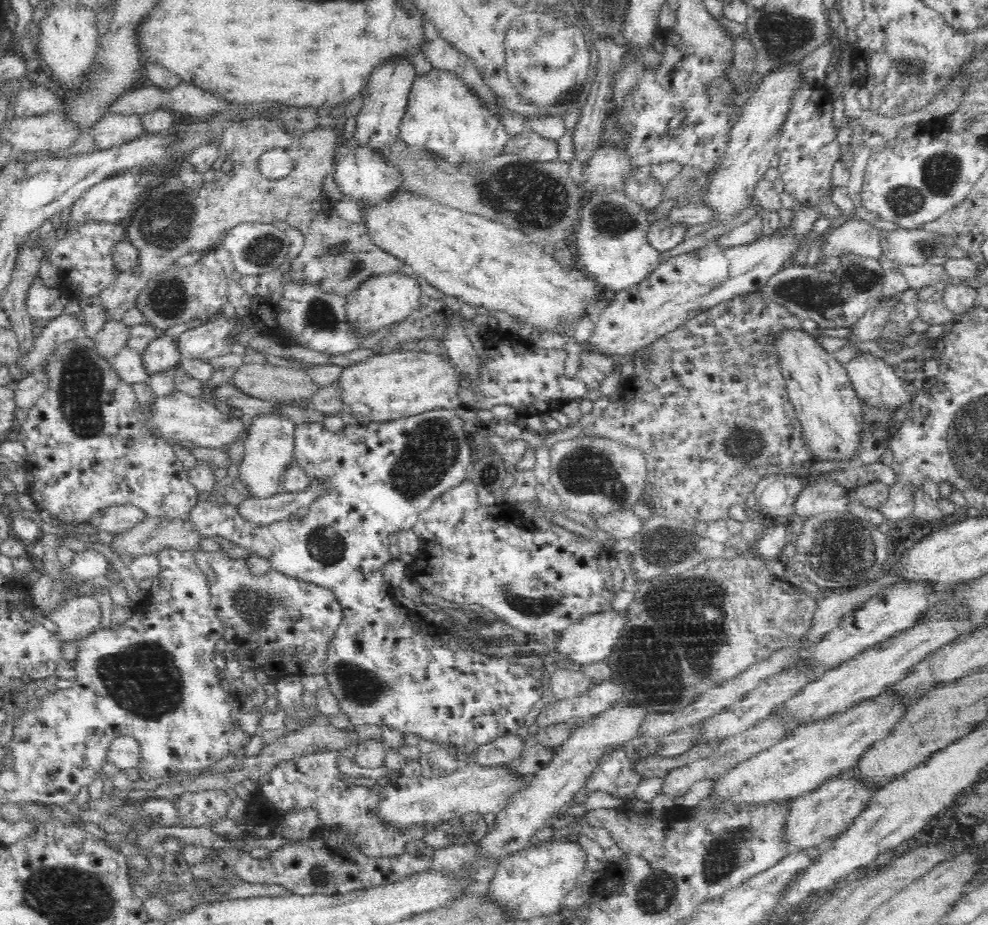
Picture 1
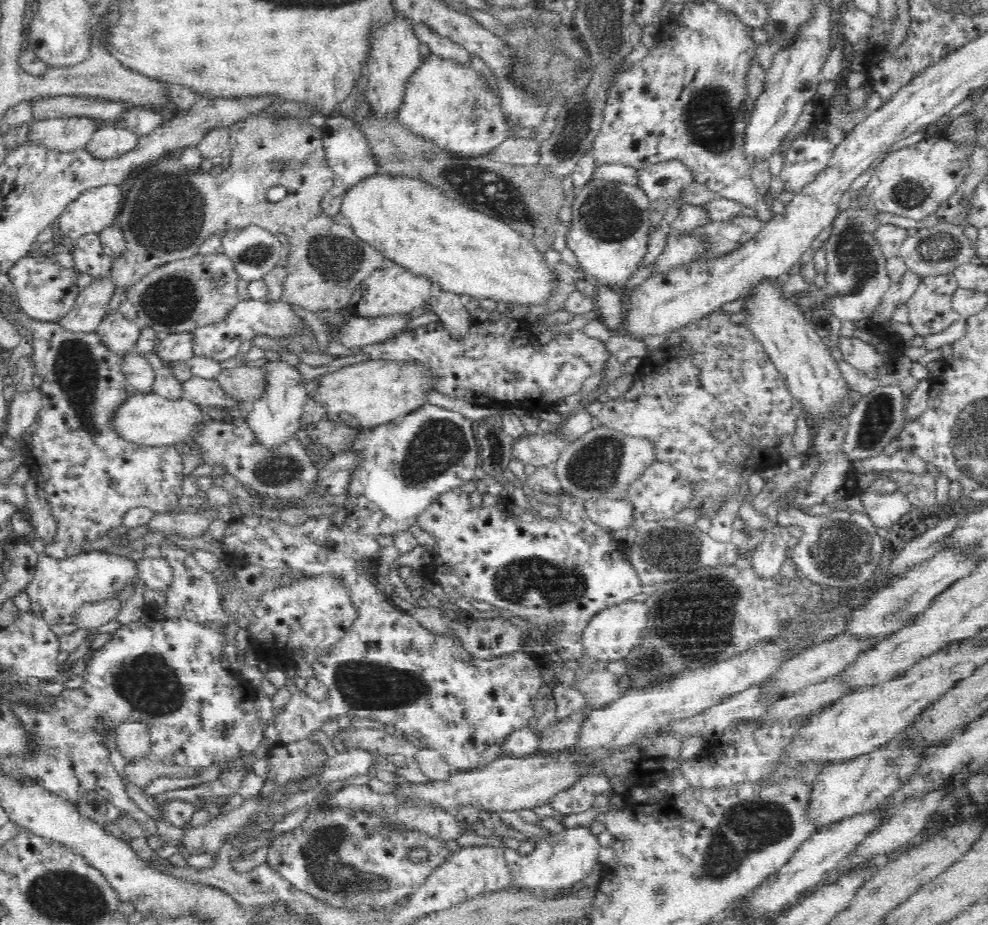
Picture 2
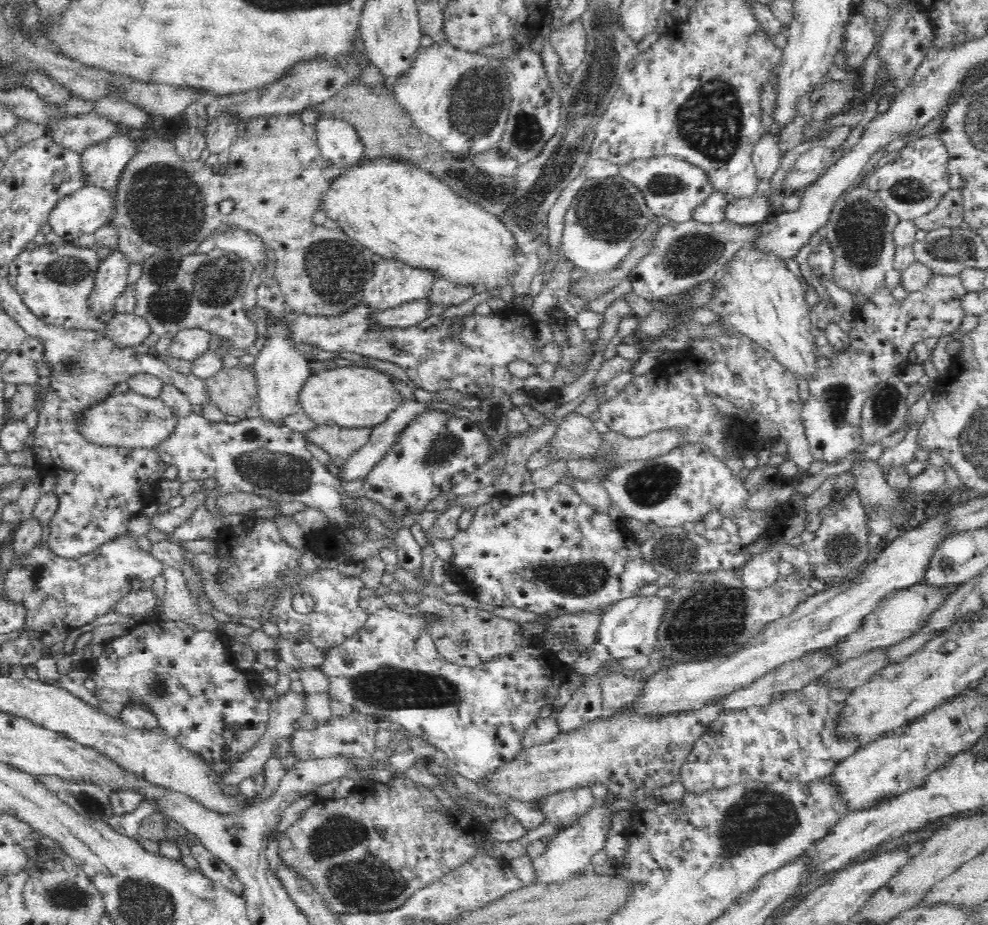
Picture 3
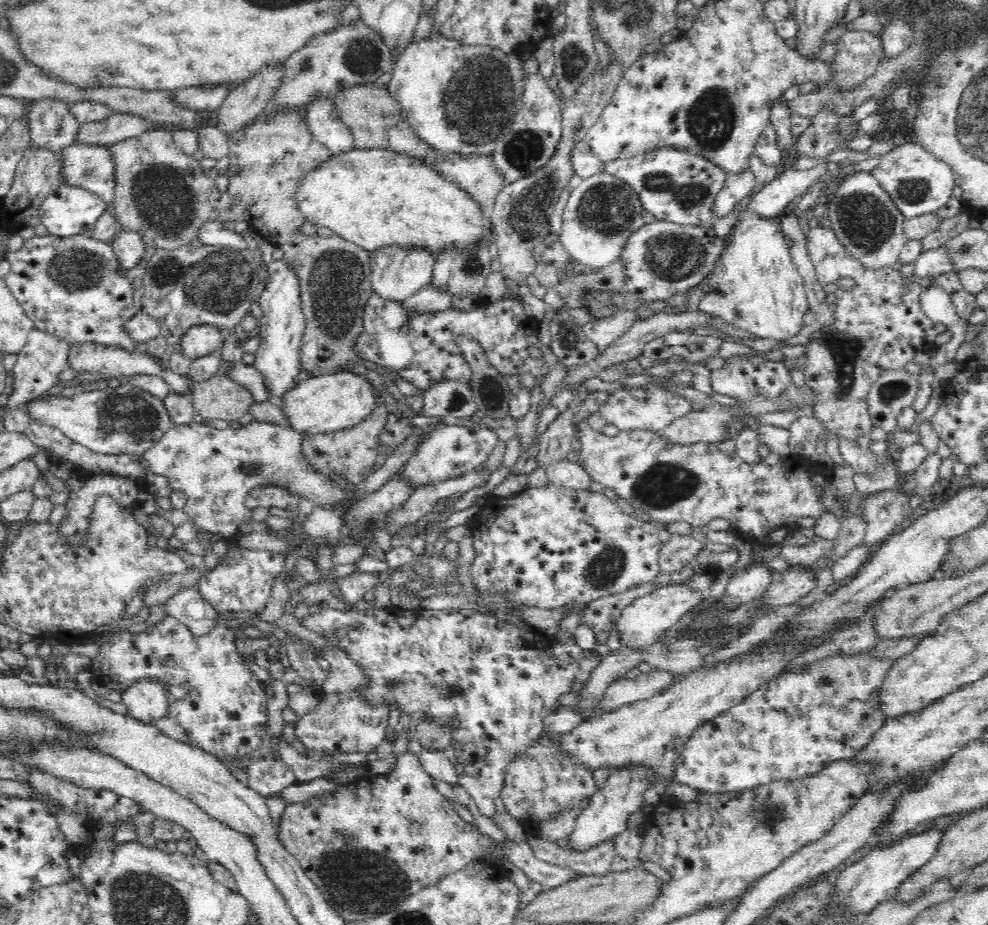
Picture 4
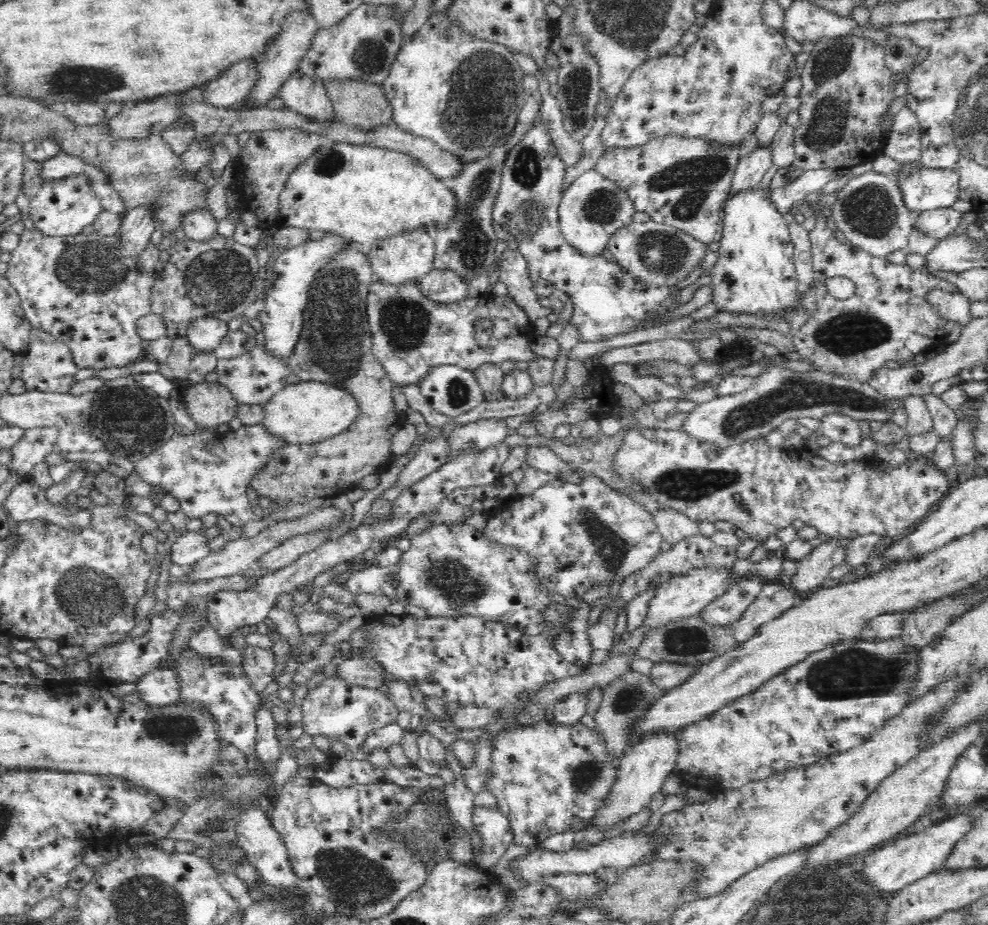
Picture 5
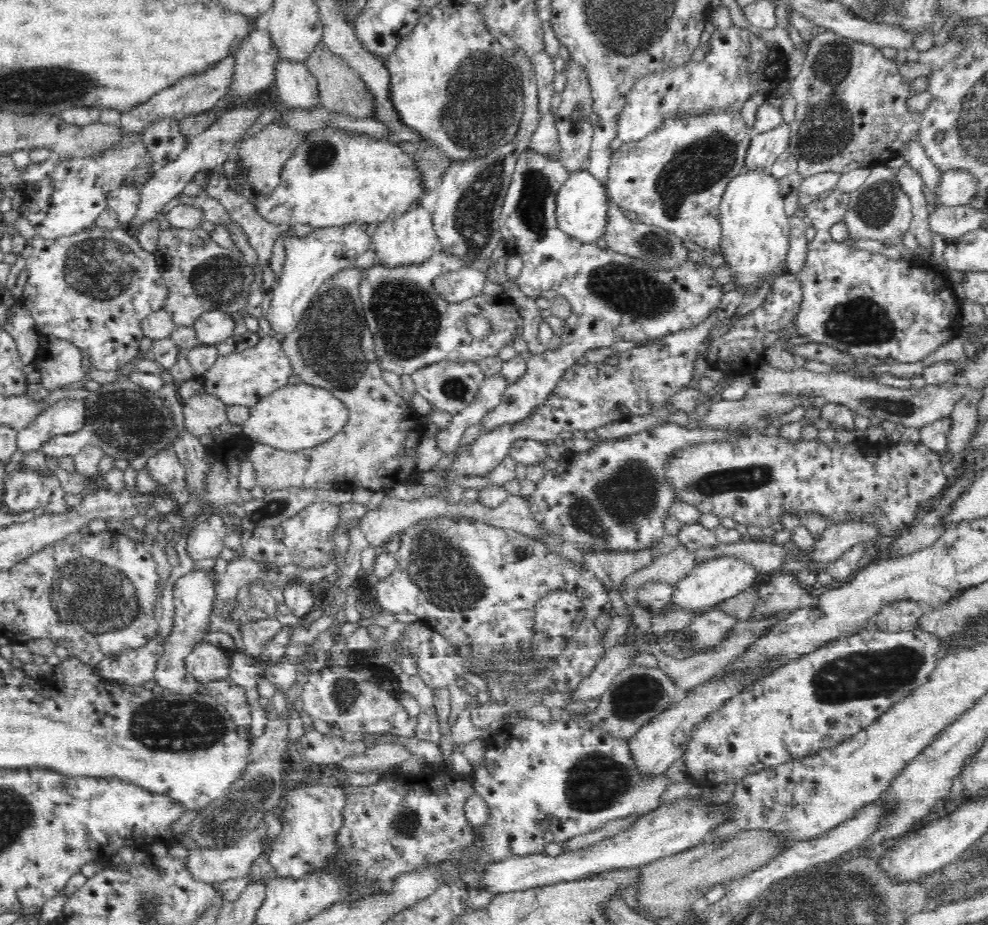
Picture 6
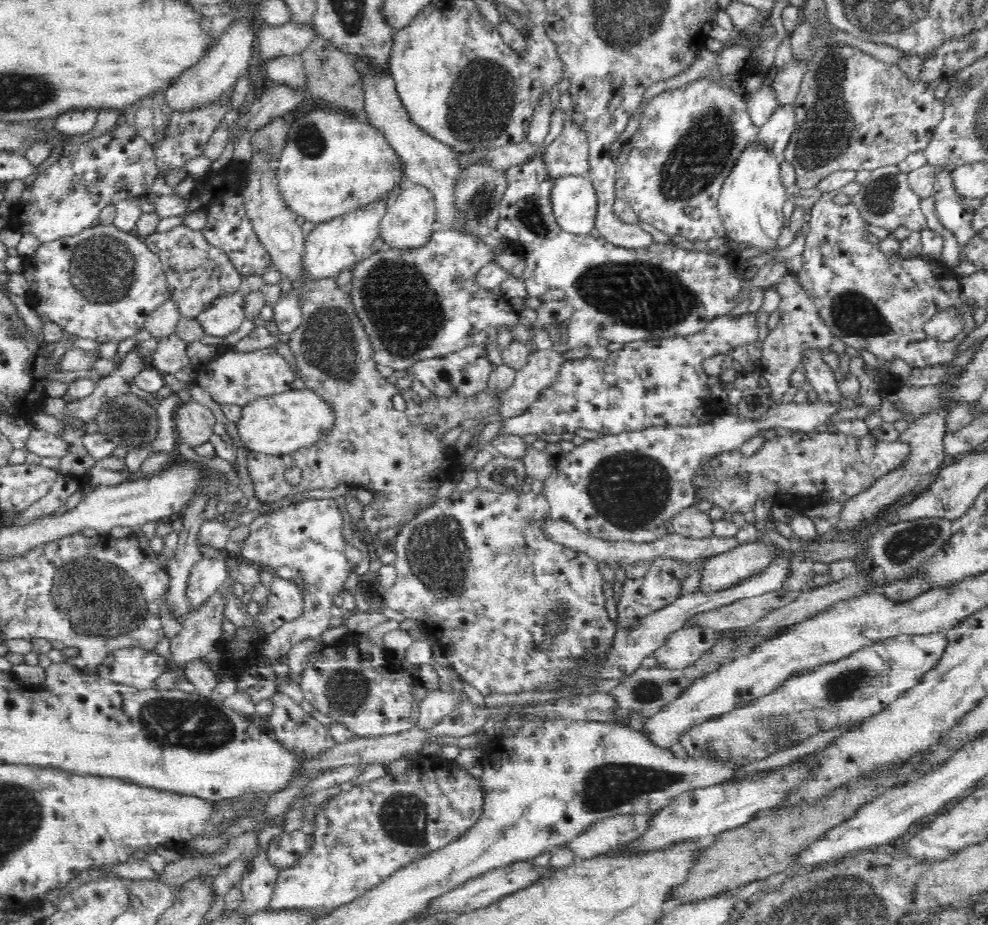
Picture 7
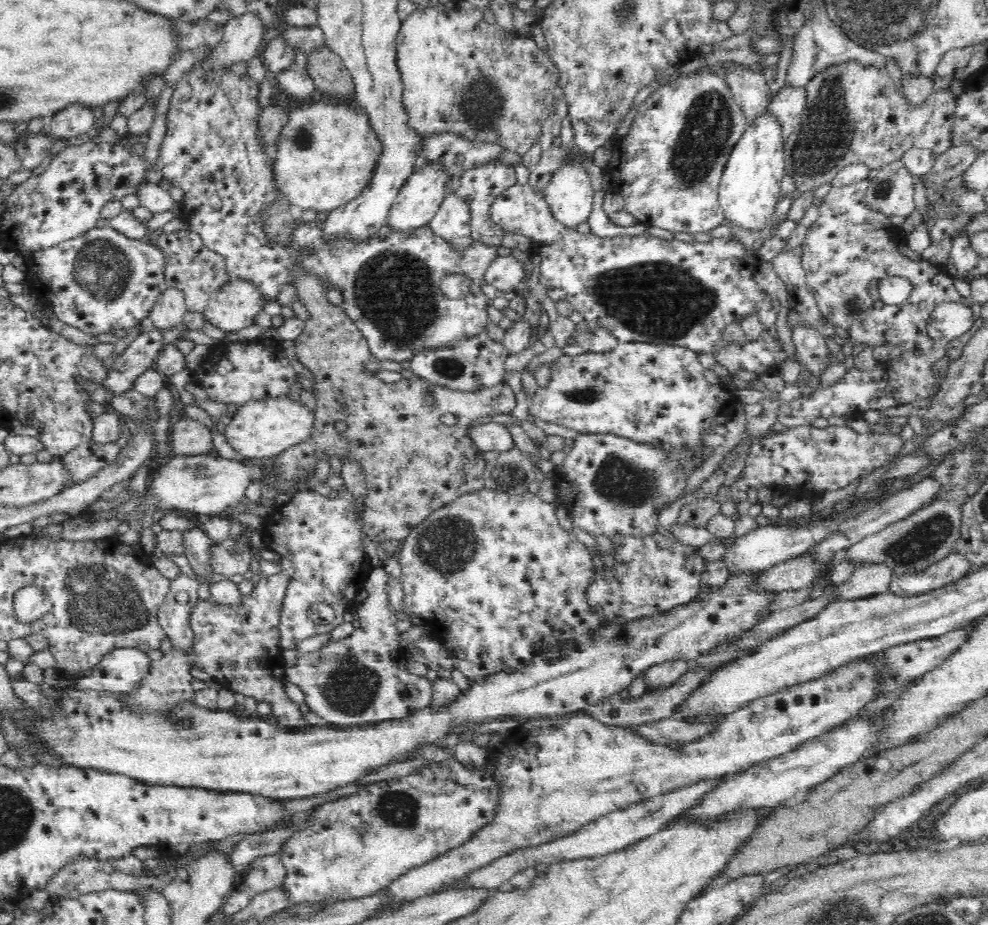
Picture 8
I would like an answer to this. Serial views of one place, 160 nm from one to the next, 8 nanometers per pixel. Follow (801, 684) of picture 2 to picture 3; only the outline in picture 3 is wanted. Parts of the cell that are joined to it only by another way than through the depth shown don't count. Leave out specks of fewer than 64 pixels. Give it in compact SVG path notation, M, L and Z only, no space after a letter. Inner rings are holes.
M919 582L905 589L892 591L888 596L884 596L882 602L878 604L878 608L875 608L874 612L871 612L863 620L863 625L856 632L845 636L841 641L831 646L831 649L830 647L826 648L829 658L839 664L846 660L852 660L852 658L858 658L870 650L888 648L890 645L904 640L916 632L918 628L923 627L930 613L935 611L952 592L954 589L940 590Z

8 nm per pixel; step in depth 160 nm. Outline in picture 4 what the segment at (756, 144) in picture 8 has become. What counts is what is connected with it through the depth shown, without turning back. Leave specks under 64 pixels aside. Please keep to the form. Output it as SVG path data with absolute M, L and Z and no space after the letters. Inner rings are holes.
M746 210L741 211L729 238L727 252L720 258L714 273L706 280L708 292L700 298L697 310L712 318L721 317L728 325L746 330L754 334L755 338L776 342L788 342L790 338L796 338L804 327L804 314L809 310L809 302L803 279L793 264L788 240L781 230L780 218L764 220L758 215L748 214Z

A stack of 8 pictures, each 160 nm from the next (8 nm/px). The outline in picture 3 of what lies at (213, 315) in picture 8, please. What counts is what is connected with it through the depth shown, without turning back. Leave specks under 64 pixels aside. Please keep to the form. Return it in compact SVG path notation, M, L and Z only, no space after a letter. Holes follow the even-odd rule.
M198 328L185 329L178 332L172 342L166 357L186 361L196 360L210 348L211 334Z

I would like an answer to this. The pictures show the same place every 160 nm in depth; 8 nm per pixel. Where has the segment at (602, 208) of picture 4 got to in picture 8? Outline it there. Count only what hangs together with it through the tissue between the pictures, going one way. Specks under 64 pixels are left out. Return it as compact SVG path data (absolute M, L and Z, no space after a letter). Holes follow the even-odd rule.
M577 160L554 172L544 192L558 223L566 228L576 228L582 222L589 222L596 191L590 176Z

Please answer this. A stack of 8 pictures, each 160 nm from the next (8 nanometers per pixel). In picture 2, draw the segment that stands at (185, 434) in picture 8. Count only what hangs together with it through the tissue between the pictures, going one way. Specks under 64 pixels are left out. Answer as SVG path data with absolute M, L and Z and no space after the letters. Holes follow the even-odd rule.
M256 364L223 369L216 379L226 393L242 402L254 402L262 398L268 388L268 371L262 366L257 367Z

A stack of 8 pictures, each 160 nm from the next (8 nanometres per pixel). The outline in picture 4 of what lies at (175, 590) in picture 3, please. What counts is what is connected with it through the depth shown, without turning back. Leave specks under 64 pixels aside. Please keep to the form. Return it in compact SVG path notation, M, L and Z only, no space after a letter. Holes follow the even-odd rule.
M196 587L183 588L164 603L164 612L181 622L194 635L205 635L218 624L219 613Z

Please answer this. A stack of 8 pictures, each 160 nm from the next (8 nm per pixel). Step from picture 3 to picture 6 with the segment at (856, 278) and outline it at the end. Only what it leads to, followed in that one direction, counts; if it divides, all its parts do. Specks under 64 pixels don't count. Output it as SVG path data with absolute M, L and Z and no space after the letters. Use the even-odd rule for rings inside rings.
M885 164L872 167L860 188L849 196L848 210L842 216L842 223L846 224L848 230L848 239L878 240L882 245L902 243L902 238L910 230L912 222L911 199L902 191L890 167Z

